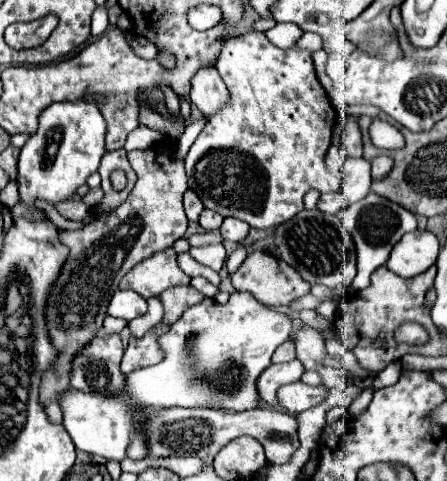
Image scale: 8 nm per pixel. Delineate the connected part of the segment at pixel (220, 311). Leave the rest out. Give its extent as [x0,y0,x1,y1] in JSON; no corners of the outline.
[58,291,292,462]

